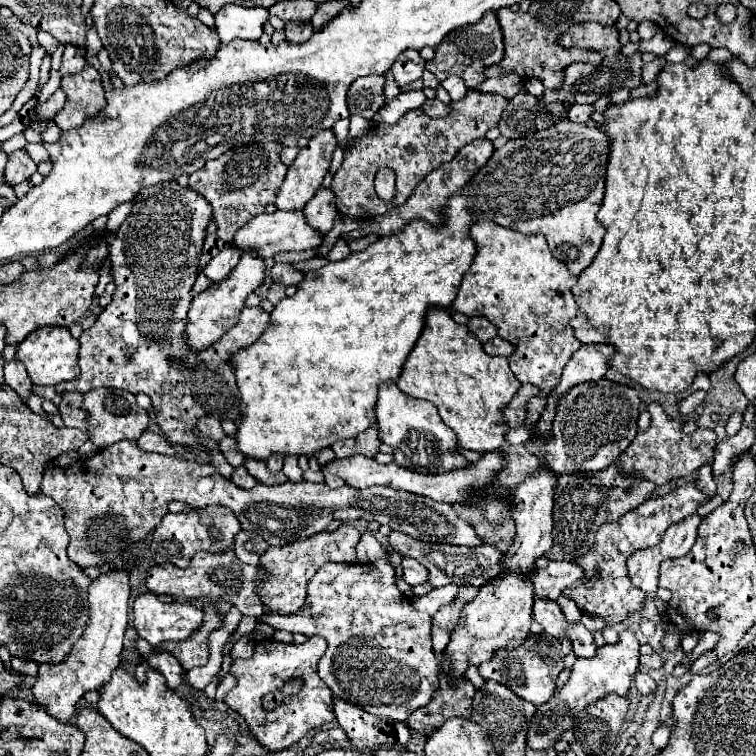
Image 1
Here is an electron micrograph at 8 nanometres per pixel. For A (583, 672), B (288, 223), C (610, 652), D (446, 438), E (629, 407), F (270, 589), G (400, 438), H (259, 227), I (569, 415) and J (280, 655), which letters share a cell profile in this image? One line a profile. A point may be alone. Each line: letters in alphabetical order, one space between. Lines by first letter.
A C
B H
D G
E I
F
J

